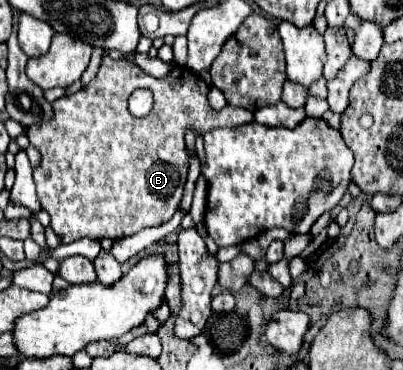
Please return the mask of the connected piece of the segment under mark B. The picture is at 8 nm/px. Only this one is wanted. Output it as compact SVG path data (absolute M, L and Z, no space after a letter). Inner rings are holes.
M103 55L97 77L85 85L79 93L65 95L53 103L55 117L41 125L27 127L27 137L33 147L41 153L39 167L33 169L33 181L43 209L51 215L51 227L67 245L75 239L123 239L135 235L145 227L157 227L169 221L179 209L187 179L187 151L185 151L185 131L193 127L195 133L205 133L213 127L239 127L253 121L253 111L243 107L227 105L223 111L215 111L207 101L207 83L191 73L187 67L171 67L171 71L161 77L149 77L139 65L127 59L111 59ZM147 87L153 93L153 109L145 117L133 117L127 109L127 99L135 89Z

